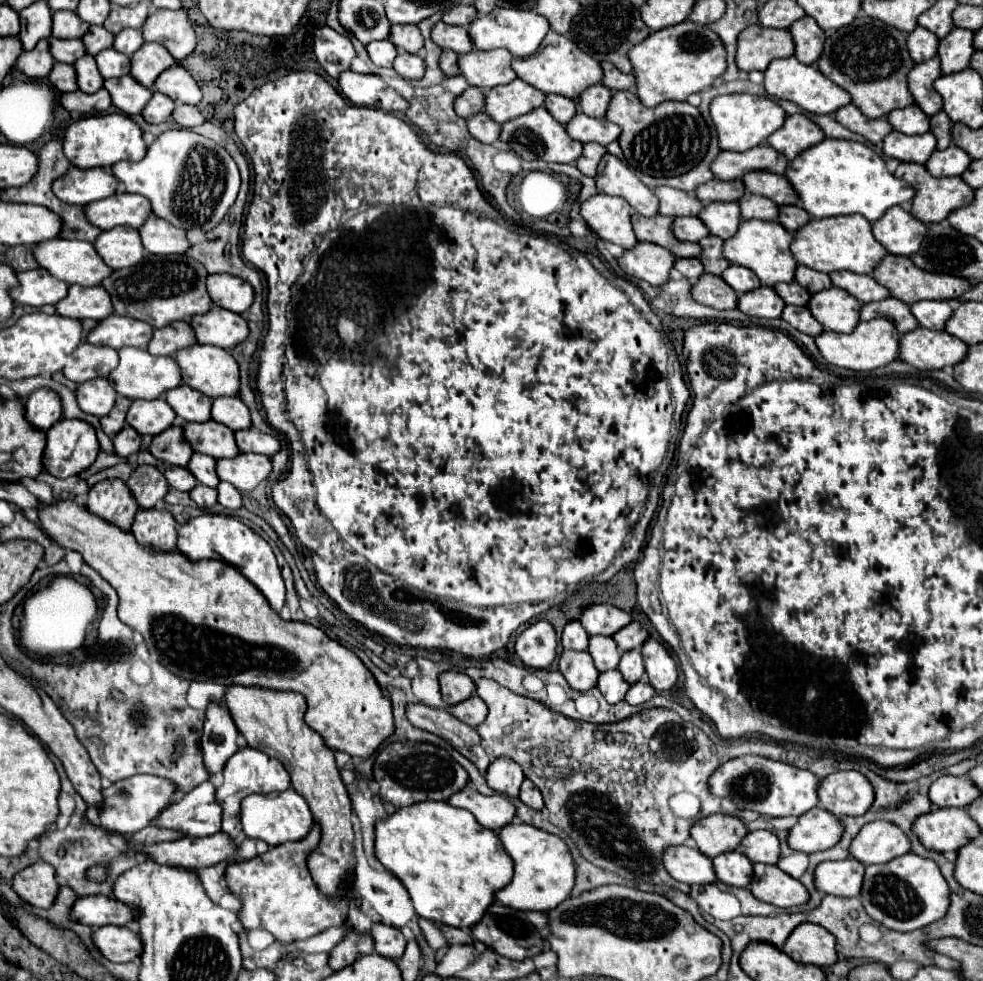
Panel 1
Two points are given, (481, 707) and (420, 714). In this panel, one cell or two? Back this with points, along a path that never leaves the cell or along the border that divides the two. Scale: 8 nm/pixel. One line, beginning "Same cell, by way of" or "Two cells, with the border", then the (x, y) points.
Two cells, with the border (444, 708), (447, 712), (452, 713), (455, 718), (461, 720), (461, 722), (465, 722), (465, 724), (476, 729)

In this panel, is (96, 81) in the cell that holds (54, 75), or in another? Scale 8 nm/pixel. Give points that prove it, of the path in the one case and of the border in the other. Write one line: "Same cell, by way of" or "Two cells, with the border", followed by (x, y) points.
Two cells, with the border (74, 65), (77, 73), (78, 89)

